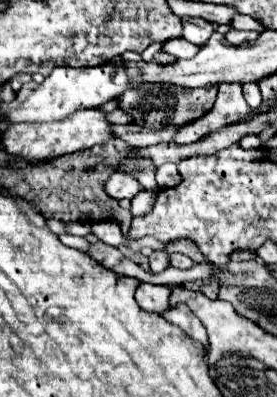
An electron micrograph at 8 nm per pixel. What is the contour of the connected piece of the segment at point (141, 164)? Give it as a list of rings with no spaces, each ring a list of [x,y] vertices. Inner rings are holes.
[[[130,155],[122,167],[132,167],[130,173],[140,181],[140,185],[142,185],[146,191],[156,191],[156,189],[158,189],[156,179],[154,179],[156,167],[154,167],[148,159],[140,159],[140,157],[136,157],[136,155]]]

